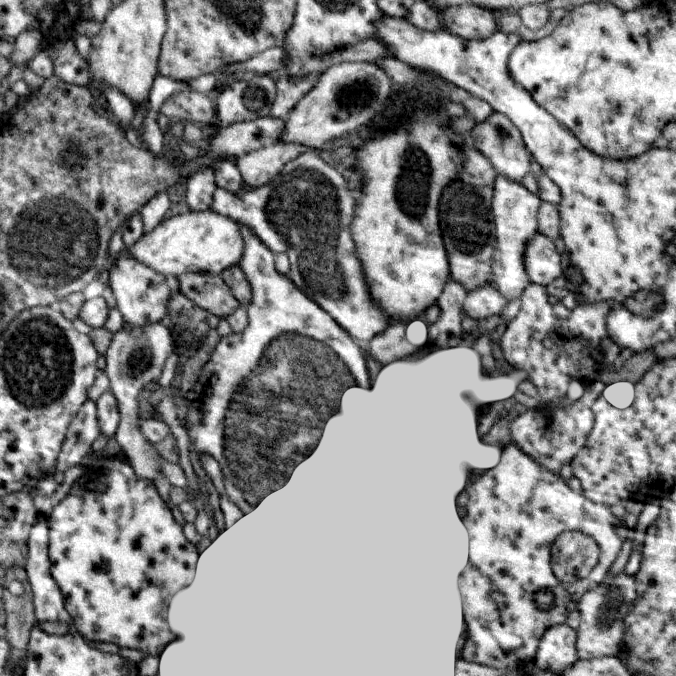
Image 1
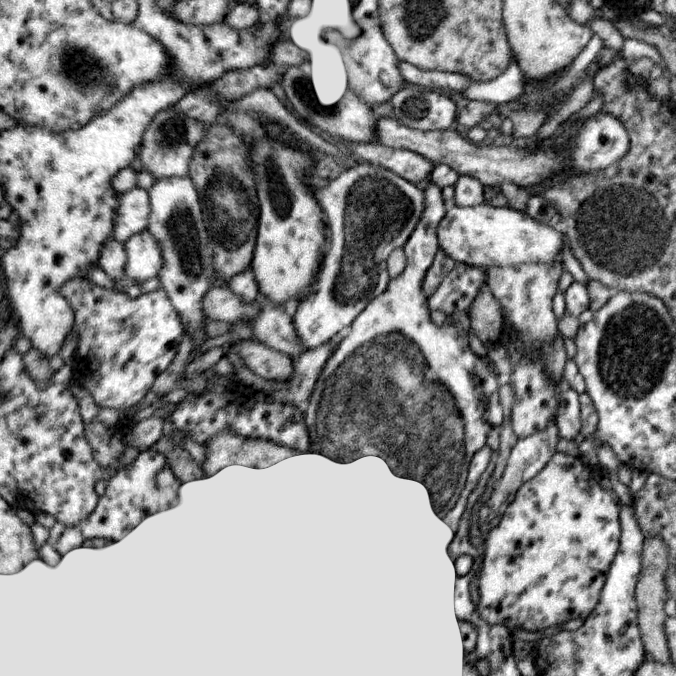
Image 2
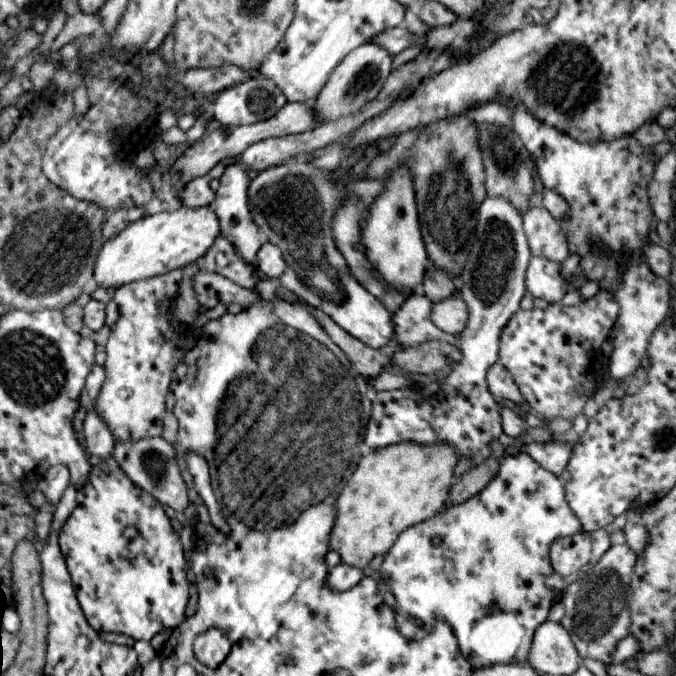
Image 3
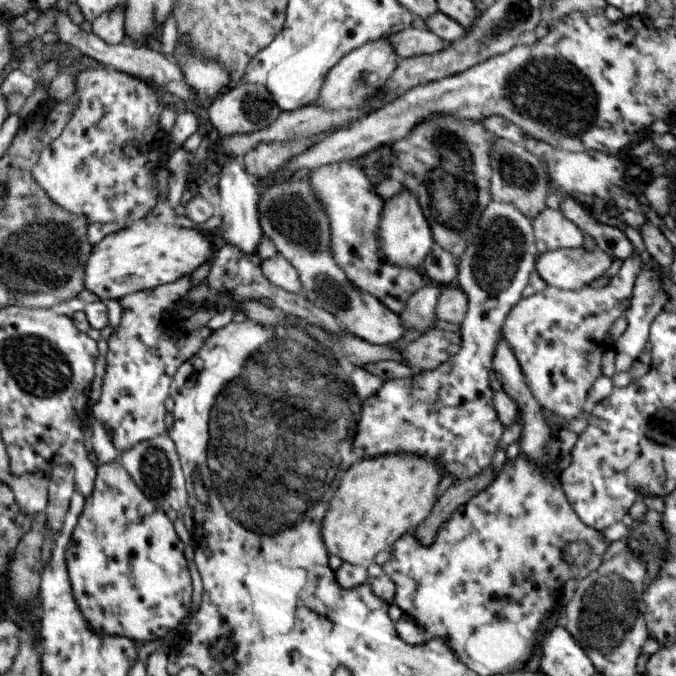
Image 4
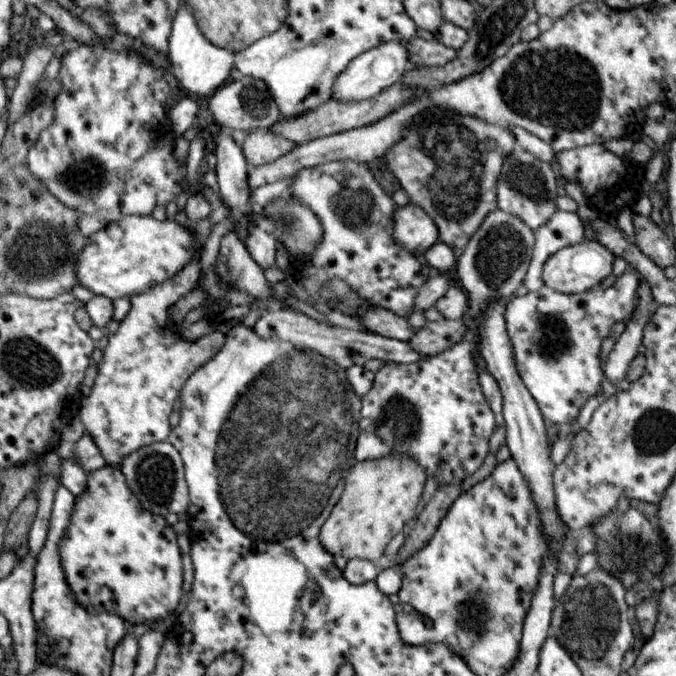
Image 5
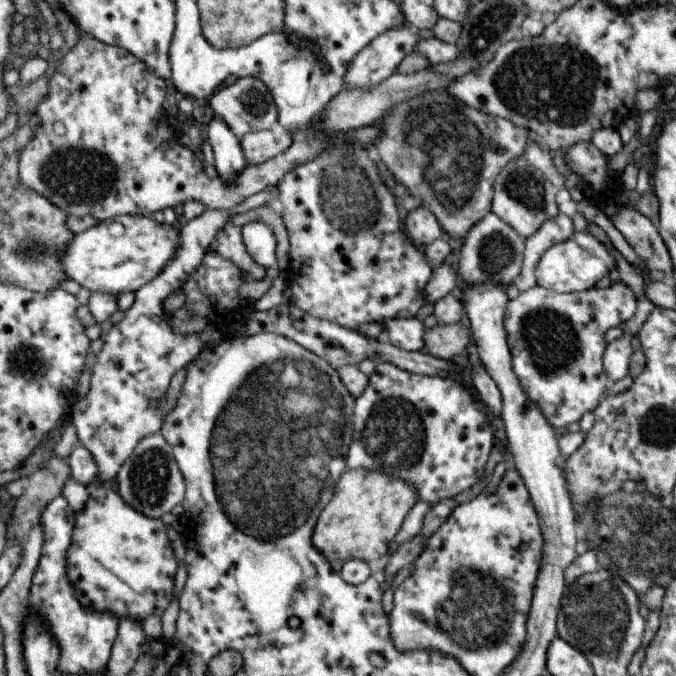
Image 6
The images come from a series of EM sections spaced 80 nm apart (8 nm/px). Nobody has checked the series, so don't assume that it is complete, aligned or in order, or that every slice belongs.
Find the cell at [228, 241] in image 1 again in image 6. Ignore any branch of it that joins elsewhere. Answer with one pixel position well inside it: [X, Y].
[108, 264]

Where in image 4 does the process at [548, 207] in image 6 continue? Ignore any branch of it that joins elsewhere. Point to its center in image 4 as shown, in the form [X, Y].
[520, 178]

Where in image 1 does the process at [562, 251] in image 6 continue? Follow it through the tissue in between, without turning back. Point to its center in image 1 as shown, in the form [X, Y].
[544, 265]

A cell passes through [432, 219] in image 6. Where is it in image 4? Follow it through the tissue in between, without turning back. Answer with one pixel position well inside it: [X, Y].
[404, 235]

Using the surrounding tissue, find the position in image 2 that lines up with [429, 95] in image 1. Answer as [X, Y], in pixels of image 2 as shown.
[245, 92]

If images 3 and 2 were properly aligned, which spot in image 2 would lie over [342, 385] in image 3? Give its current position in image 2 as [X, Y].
[339, 393]

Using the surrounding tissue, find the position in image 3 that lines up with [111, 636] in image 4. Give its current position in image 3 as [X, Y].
[111, 630]

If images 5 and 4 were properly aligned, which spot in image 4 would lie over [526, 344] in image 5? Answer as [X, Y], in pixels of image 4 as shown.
[529, 346]

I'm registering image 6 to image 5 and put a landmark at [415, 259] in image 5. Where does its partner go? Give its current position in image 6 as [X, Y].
[416, 260]

